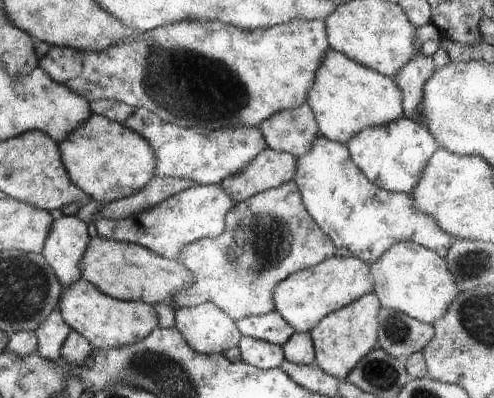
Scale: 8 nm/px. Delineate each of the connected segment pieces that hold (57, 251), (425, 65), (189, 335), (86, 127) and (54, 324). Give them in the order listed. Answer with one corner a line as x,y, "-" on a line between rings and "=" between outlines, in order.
63,215
55,220
53,231
46,242
43,254
54,266
65,287
83,277
82,264
93,243
88,225
77,215
=
423,53
410,60
394,79
404,93
405,117
424,125
425,84
435,72
432,57
=
214,302
177,309
177,327
186,336
186,340
190,341
190,346
202,354
225,355
228,350
238,348
239,328
237,321
=
93,115
61,143
61,149
73,181
101,203
116,203
137,195
157,175
158,155
154,145
142,133
112,122
104,115
=
62,307
56,312
38,330
36,336
39,338
39,351
42,356
58,362
62,357
62,348
65,347
66,340
72,334
73,328
66,322

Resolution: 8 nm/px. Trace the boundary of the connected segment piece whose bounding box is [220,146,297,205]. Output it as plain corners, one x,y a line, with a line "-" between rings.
267,146
244,171
228,176
220,186
233,197
235,205
255,194
292,181
296,166
293,154

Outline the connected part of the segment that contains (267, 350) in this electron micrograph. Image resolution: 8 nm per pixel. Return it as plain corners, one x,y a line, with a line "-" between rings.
242,337
240,352
242,361
262,370
278,368
285,360
282,345
252,337

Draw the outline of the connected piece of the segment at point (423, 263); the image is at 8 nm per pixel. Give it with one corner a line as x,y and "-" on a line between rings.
412,241
394,244
371,268
376,281
373,292
380,298
381,306
406,313
423,323
435,325
448,314
449,307
462,291
445,257

